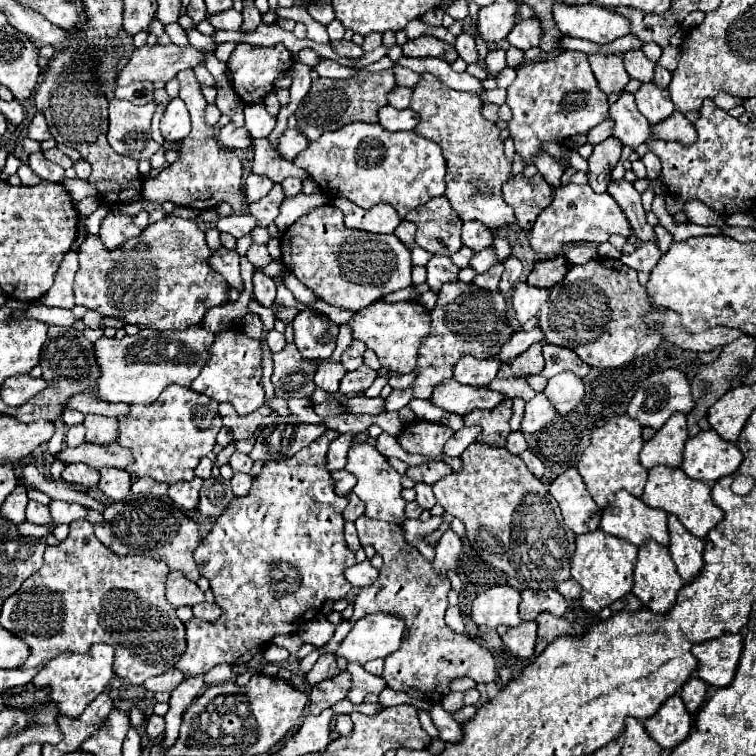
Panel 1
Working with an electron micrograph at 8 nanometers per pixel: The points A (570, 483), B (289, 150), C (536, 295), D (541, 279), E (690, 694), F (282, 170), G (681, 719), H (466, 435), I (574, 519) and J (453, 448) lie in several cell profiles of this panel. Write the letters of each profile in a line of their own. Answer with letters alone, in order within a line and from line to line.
A I
B
C
D
E
F
G
H J

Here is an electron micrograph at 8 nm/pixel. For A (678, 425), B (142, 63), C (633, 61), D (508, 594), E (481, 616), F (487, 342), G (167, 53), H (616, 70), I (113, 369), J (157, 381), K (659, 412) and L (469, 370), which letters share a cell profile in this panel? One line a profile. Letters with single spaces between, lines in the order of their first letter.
A
B G
C
D E
F
H
I J
K
L

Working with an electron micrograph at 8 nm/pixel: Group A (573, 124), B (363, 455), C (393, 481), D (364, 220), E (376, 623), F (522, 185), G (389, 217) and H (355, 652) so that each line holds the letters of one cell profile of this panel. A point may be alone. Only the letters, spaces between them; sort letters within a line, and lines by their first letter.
A
B C
D G
E H
F

